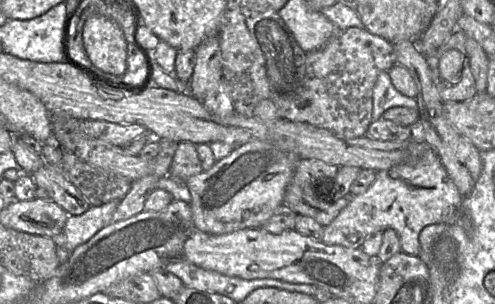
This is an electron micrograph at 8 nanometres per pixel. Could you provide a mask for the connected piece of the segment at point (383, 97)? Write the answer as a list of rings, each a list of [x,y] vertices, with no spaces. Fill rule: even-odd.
[[[383,71],[373,87],[373,120],[382,119],[383,113],[392,107],[418,110],[416,98],[400,93],[392,84],[389,71]]]

